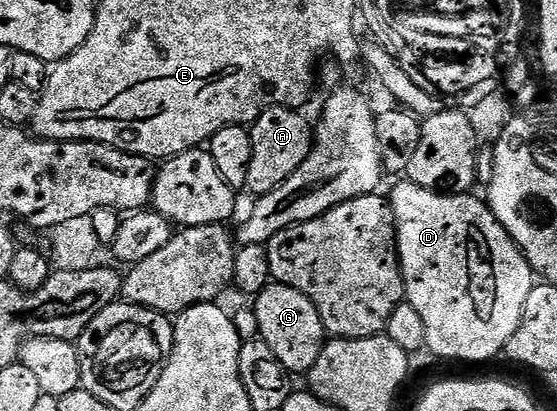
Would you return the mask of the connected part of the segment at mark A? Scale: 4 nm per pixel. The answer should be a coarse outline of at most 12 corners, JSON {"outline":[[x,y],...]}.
{"outline":[[291,106],[267,108],[249,128],[246,191],[258,198],[311,153],[313,128]]}

